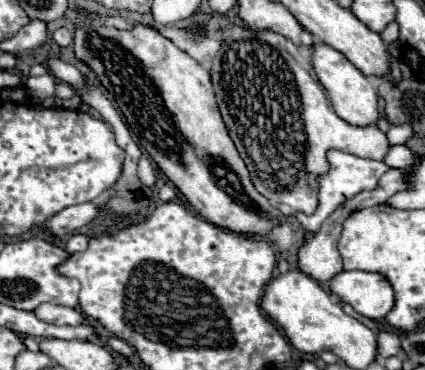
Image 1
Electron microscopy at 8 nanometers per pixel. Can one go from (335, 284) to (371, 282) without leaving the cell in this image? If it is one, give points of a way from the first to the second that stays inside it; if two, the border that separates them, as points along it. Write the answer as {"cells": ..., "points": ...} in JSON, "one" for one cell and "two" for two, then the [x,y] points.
{"cells":"one","points":[[363,292]]}

